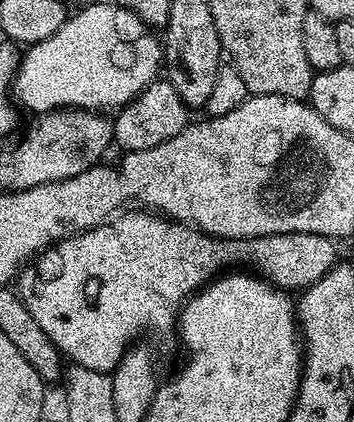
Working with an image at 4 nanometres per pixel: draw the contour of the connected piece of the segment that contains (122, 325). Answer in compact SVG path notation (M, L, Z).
M135 208L130 212L123 212L118 216L112 217L104 222L103 225L95 226L91 230L85 231L84 234L75 234L71 238L66 238L63 242L44 250L34 261L23 267L17 278L17 283L19 282L17 293L20 300L24 302L25 308L29 310L30 315L37 320L38 327L45 332L64 359L70 360L76 366L93 368L99 373L106 374L114 370L115 365L123 359L123 355L127 353L129 347L134 343L131 341L138 334L143 334L146 330L167 330L170 326L172 329L176 325L180 310L183 309L183 303L191 295L203 289L220 272L226 271L228 268L238 267L235 266L238 262L244 262L247 265L244 267L250 268L260 278L266 278L274 286L278 286L280 290L299 292L311 286L317 280L324 278L336 266L335 246L337 246L336 239L317 236L316 234L270 234L267 238L217 238L196 230L195 227L187 225L186 222L176 222L170 218L163 217L162 214L144 212L142 209Z

